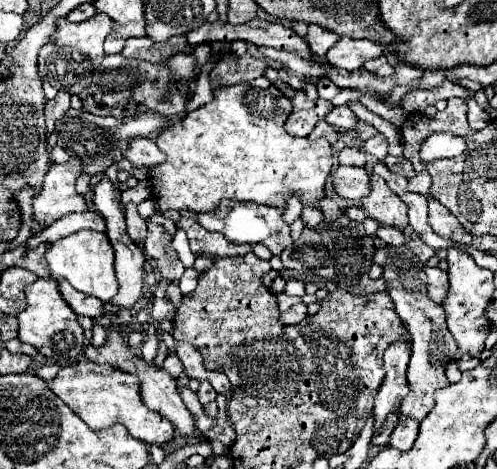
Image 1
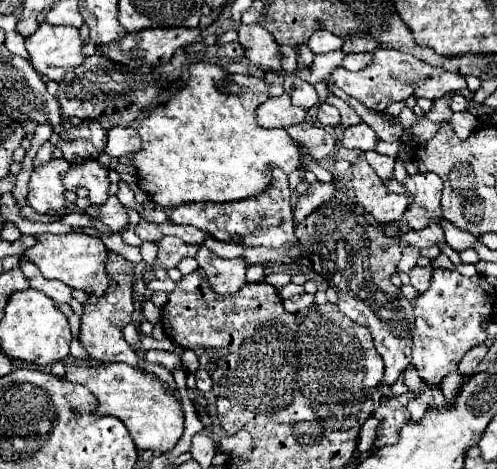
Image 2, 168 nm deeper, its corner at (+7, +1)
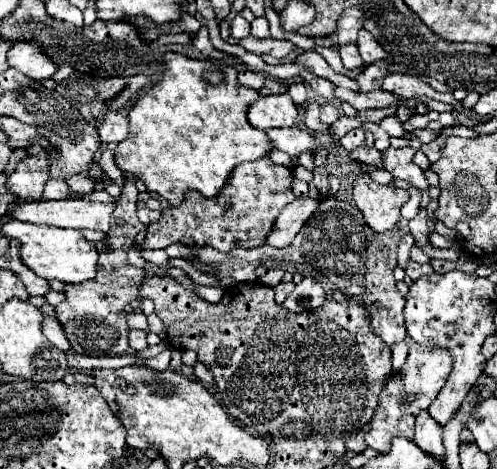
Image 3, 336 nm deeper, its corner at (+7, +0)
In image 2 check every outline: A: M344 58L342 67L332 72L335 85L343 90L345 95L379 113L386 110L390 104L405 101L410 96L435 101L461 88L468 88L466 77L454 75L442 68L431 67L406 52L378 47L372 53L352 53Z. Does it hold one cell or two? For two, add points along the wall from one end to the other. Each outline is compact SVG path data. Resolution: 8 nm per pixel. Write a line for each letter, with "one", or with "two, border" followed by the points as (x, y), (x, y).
A: two, border (372, 53), (369, 62), (361, 69), (353, 71), (341, 67)

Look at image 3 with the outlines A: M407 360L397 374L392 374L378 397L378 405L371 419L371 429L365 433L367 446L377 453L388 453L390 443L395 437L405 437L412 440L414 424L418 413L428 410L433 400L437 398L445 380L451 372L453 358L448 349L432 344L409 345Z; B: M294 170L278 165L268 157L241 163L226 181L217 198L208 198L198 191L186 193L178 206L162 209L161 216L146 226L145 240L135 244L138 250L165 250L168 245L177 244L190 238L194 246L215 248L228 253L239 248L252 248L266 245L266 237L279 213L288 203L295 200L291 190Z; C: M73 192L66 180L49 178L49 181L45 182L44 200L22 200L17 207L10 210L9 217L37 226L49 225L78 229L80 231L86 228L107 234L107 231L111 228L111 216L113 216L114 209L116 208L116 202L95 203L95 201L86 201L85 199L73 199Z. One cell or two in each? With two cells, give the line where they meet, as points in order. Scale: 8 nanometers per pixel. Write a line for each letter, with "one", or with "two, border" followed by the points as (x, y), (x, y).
A: one
B: one
C: two, border (72, 199), (58, 199), (44, 200)

